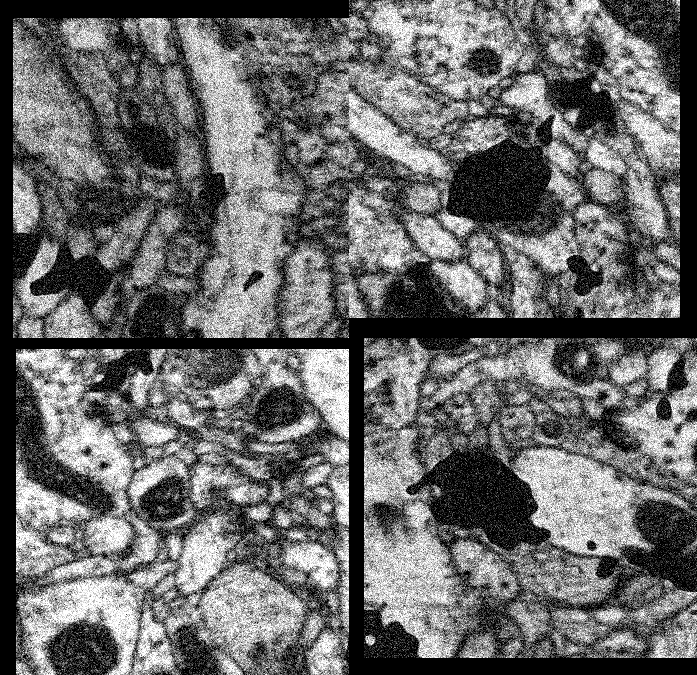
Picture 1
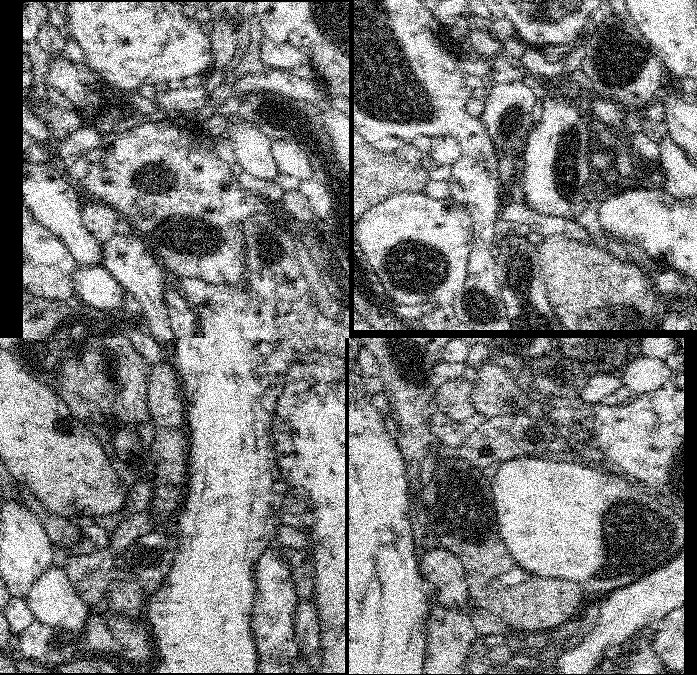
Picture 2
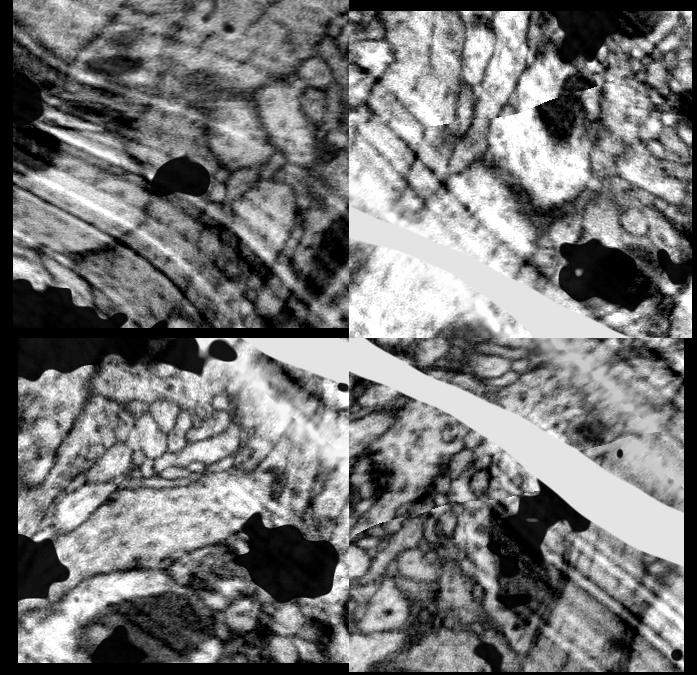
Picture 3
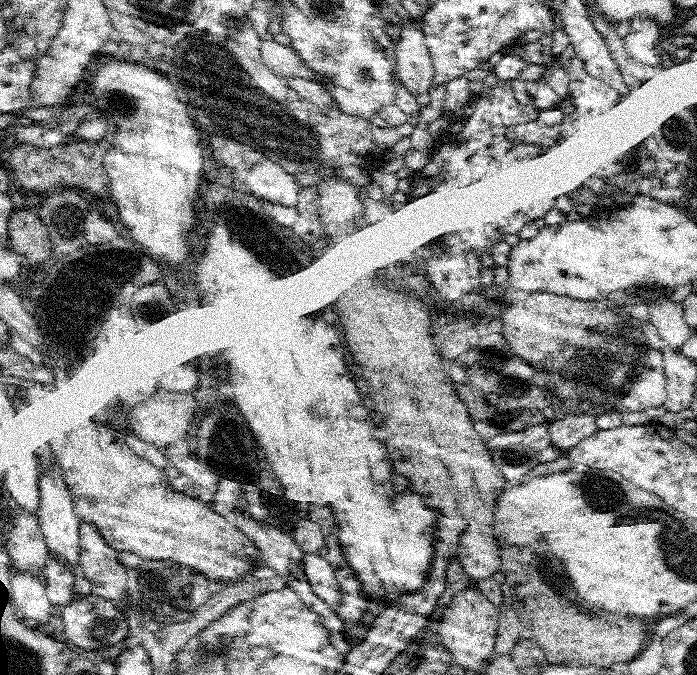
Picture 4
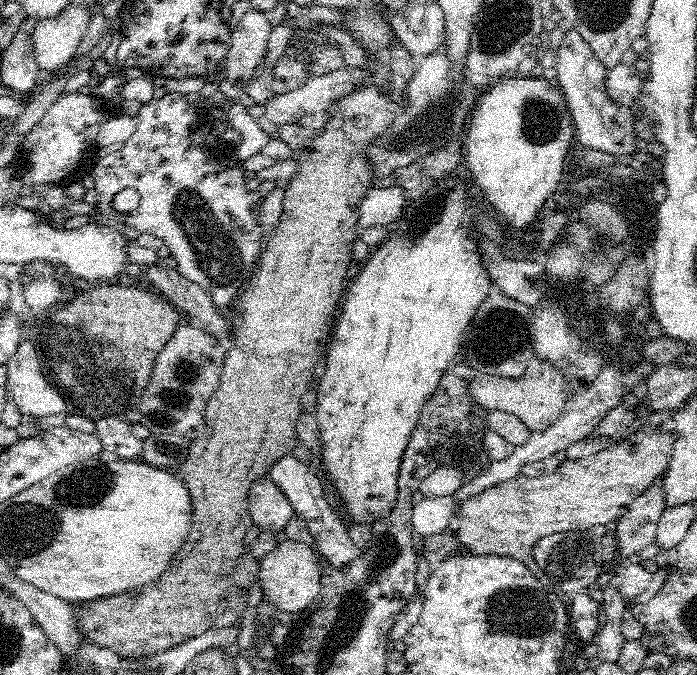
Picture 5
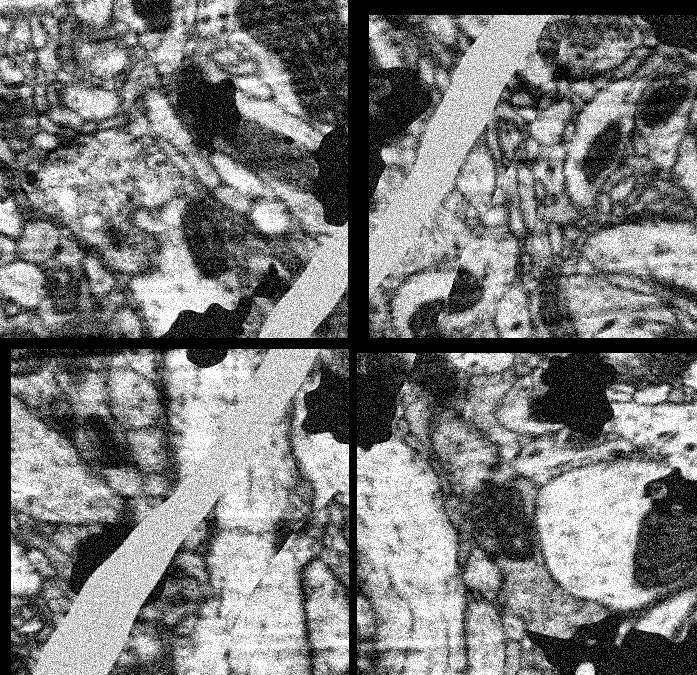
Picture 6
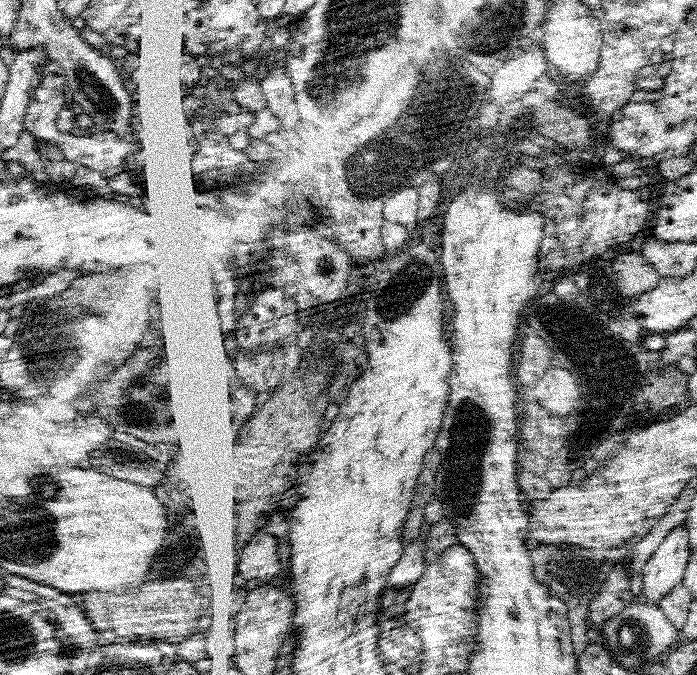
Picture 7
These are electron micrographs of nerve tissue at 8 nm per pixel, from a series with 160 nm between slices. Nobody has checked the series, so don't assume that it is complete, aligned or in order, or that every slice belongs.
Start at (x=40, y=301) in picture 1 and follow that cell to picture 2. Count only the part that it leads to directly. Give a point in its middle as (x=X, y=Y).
(x=24, y=549)

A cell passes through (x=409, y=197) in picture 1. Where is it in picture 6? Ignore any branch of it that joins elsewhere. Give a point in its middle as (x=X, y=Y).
(x=38, y=244)

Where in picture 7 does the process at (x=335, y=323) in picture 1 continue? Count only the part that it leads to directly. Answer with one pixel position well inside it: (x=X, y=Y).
(x=409, y=568)

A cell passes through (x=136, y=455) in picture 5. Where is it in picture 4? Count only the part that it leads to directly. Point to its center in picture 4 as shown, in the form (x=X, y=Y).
(x=565, y=434)

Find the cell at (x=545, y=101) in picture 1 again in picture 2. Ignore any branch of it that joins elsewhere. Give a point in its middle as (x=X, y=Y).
(x=189, y=100)

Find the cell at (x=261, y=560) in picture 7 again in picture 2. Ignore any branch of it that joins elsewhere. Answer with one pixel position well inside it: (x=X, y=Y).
(x=440, y=566)

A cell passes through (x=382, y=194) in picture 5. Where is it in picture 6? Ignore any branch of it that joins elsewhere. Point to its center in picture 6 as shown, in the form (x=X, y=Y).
(x=233, y=173)

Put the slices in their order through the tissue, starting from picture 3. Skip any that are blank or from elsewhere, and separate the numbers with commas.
3, 5, 4, 7, 6, 2, 1

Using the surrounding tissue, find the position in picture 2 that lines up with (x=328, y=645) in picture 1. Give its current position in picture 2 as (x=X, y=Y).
(x=670, y=309)

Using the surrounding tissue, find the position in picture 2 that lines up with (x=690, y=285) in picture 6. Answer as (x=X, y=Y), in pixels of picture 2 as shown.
(x=671, y=259)

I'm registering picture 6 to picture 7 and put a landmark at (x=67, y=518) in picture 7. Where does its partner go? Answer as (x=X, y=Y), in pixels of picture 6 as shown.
(x=632, y=519)

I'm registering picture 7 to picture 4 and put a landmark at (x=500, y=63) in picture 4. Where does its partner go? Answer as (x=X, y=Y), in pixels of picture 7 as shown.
(x=188, y=67)

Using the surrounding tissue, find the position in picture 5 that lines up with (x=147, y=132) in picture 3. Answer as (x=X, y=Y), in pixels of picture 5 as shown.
(x=199, y=470)

